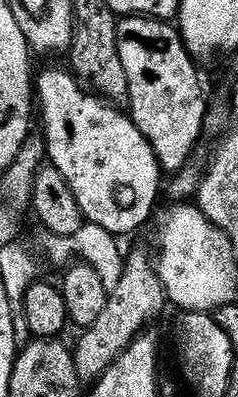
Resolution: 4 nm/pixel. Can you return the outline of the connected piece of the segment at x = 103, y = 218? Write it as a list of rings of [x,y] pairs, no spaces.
[[[45,69],[36,74],[35,101],[39,106],[39,117],[41,113],[41,125],[45,128],[43,138],[48,164],[56,168],[66,180],[67,187],[74,193],[86,222],[98,224],[114,235],[133,233],[148,223],[149,216],[157,205],[163,170],[151,143],[147,143],[139,127],[135,127],[132,116],[124,112],[121,114],[116,104],[100,96],[85,97],[84,92],[86,93],[86,90],[72,72]]]

